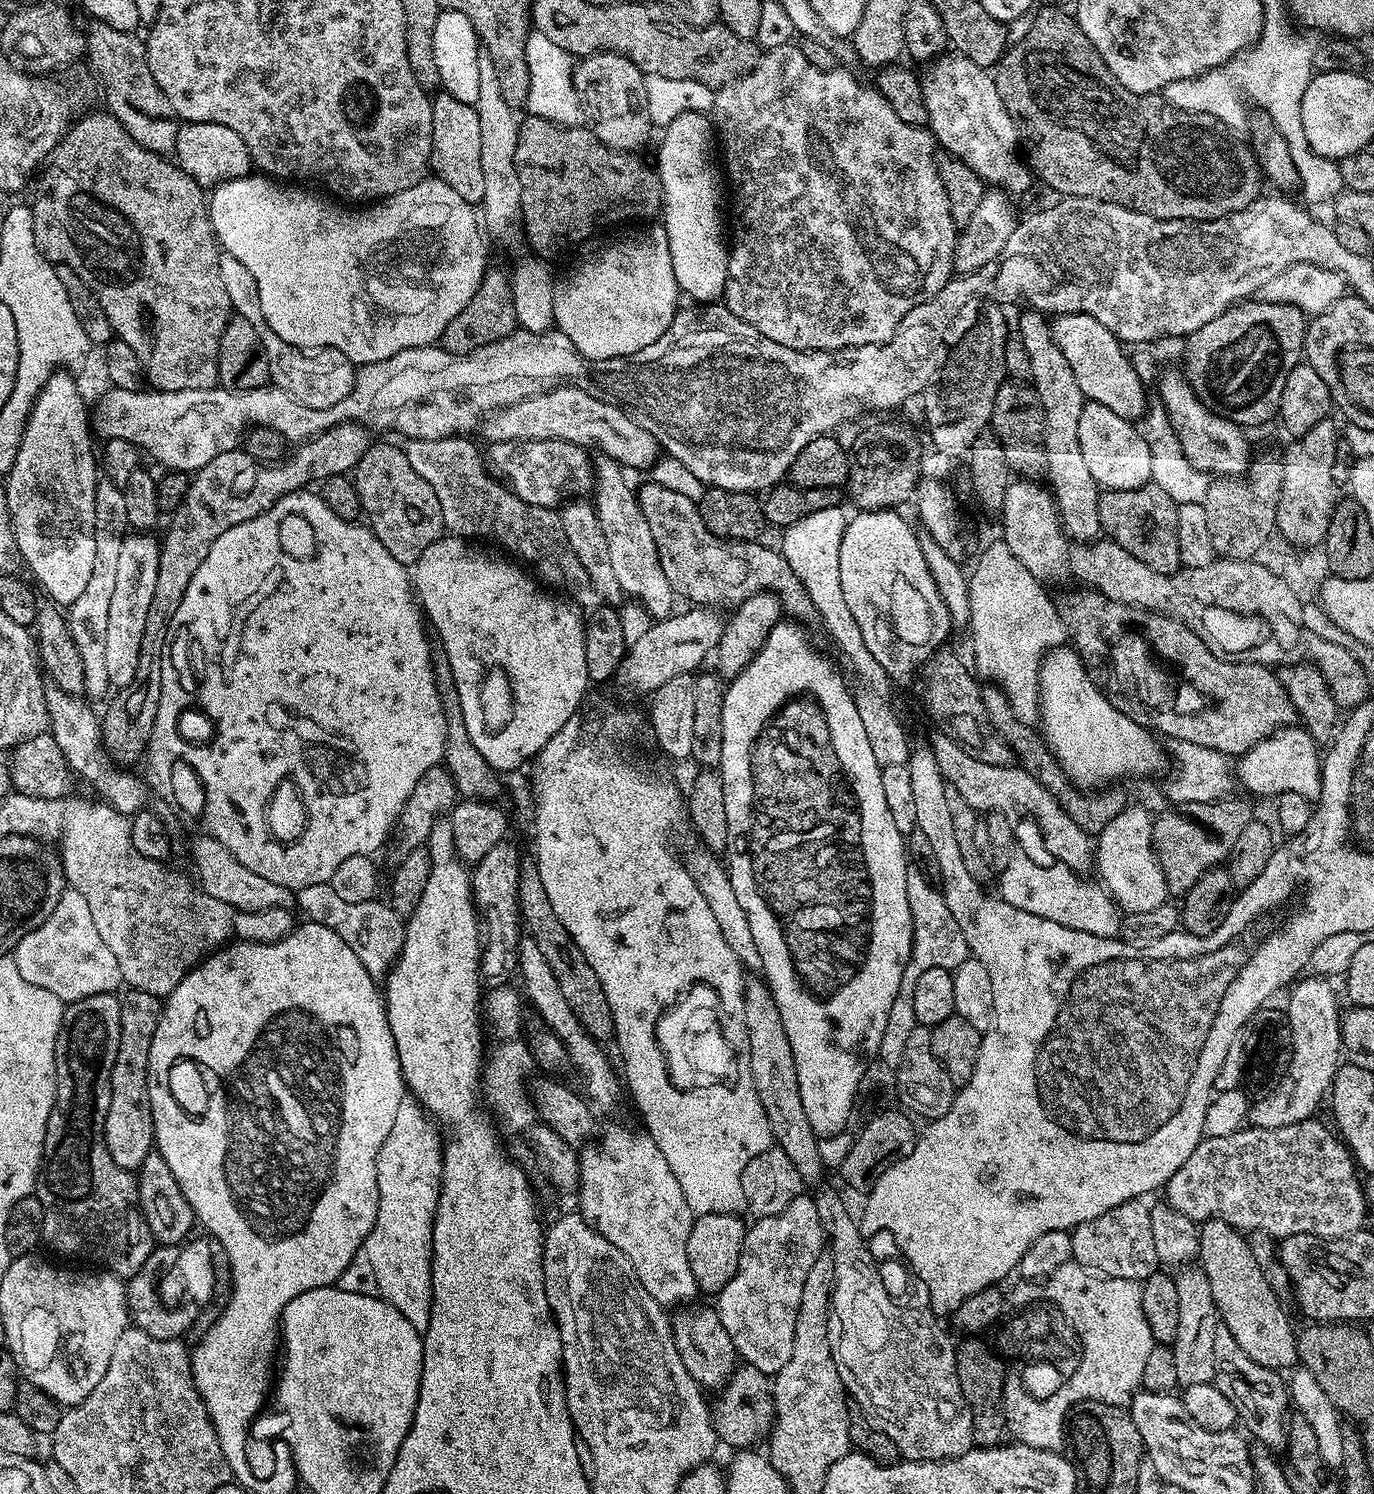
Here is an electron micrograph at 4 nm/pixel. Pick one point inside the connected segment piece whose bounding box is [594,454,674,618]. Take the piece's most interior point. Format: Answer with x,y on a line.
633,553

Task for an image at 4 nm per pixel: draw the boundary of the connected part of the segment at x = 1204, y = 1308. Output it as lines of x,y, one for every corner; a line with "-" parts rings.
1188,1266
1177,1271
1174,1279
1178,1286
1178,1334
1170,1347
1178,1385
1185,1389
1211,1384
1214,1381
1214,1334
1221,1322
1216,1312
1214,1290
1210,1290
1210,1278
1206,1278
1199,1266

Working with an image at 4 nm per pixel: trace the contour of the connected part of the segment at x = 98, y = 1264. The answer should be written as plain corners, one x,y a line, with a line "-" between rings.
116,992
90,994
90,998
73,1000
65,1007
56,1039
56,1101
46,1122
44,1158
40,1162
34,1194
42,1202
43,1239
47,1243
49,1240
58,1251
76,1260
85,1260
88,1263
85,1265
113,1272
121,1278
130,1278
138,1274
146,1258
150,1258
154,1241
150,1226
146,1226
144,1215
140,1213
136,1177
118,1166
114,1158
110,1158
104,1137
106,1110
110,1110
112,1067
118,1054
121,1022
120,996

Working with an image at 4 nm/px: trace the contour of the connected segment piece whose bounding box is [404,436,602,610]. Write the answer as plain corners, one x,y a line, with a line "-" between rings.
448,436
445,440
408,440
404,453
410,458
414,471
430,482
438,497
438,506
442,506
444,527
451,535
461,538
493,536
513,552
513,557
521,556
516,558
525,565
533,564
535,575
545,585
561,588
556,590
571,597
581,609
591,610
602,604
602,597
594,590
582,562
578,562
566,542
559,515
551,508
522,502
499,479
493,478
482,452
468,438

